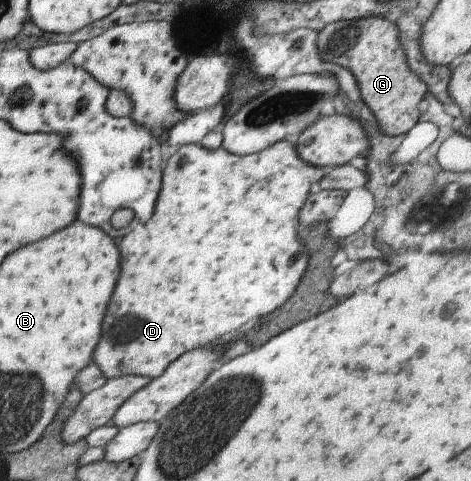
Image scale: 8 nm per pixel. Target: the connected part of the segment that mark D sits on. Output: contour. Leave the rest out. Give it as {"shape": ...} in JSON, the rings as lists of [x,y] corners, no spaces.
{"shape":[[[287,138],[261,152],[245,156],[231,154],[222,146],[218,149],[208,149],[198,144],[187,144],[179,147],[179,150],[169,158],[165,170],[162,171],[162,185],[159,191],[159,200],[155,204],[155,212],[141,228],[141,232],[129,232],[125,240],[121,240],[121,276],[117,282],[117,288],[113,290],[113,298],[107,304],[105,320],[101,324],[101,340],[93,352],[93,362],[101,368],[105,378],[113,379],[123,375],[149,376],[154,379],[161,376],[169,365],[177,360],[182,354],[208,346],[221,338],[223,334],[235,334],[239,328],[249,320],[263,320],[267,316],[278,313],[280,309],[284,310],[289,307],[292,296],[295,291],[301,291],[303,285],[309,280],[309,252],[305,244],[301,242],[299,236],[299,212],[301,206],[313,190],[318,189],[317,185],[328,169],[325,167],[313,166],[297,154],[295,148],[297,142],[294,138]]]}

